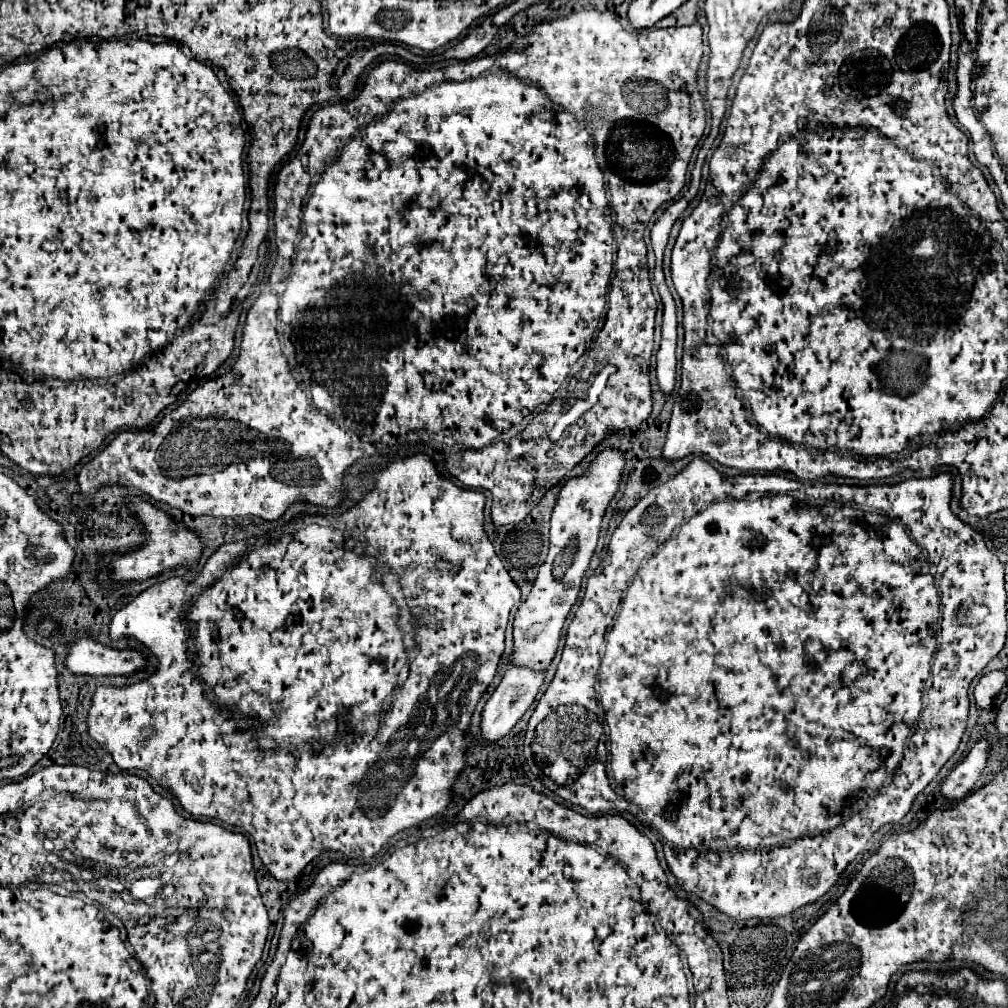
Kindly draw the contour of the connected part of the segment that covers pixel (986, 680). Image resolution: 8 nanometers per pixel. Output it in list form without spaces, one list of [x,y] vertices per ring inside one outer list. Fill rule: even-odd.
[[[989,671],[989,673],[985,673],[979,679],[979,683],[977,683],[975,691],[973,691],[977,705],[979,707],[991,707],[1005,683],[1007,683],[1005,671]]]

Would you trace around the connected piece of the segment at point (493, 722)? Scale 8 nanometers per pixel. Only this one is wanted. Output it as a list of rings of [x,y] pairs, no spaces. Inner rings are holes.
[[[509,667],[507,669],[507,673],[503,675],[501,683],[497,685],[495,693],[485,703],[483,713],[481,713],[481,737],[487,743],[495,743],[495,741],[503,739],[517,725],[517,721],[523,717],[523,713],[531,707],[539,687],[543,685],[543,677],[545,677],[545,673],[535,673],[525,667]]]

